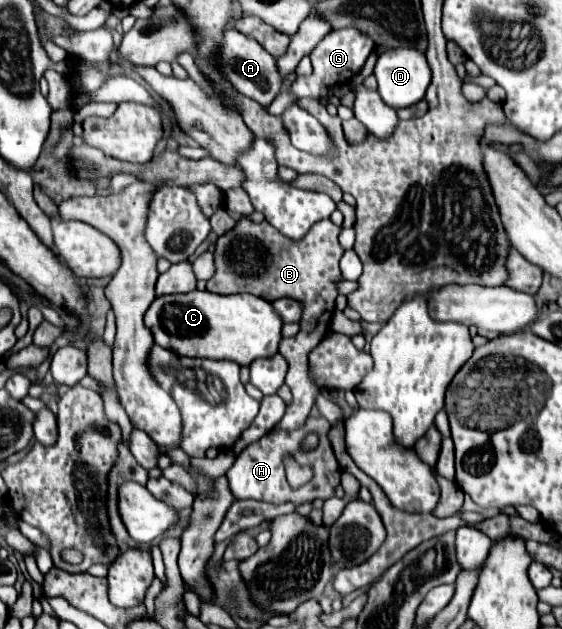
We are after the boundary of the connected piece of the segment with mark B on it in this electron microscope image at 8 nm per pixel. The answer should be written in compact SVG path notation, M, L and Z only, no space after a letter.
M242 216L234 230L220 236L214 250L216 274L208 280L208 290L216 294L236 294L250 292L266 300L292 298L302 304L303 313L300 319L300 332L292 338L280 342L280 354L288 360L290 370L286 384L292 390L292 404L286 408L284 418L278 422L276 430L294 430L300 428L318 396L310 376L308 376L308 358L306 354L324 340L330 330L334 300L338 296L338 282L344 280L338 262L344 254L344 248L338 242L340 228L332 220L316 222L302 240L290 240L288 236L276 232L268 222L254 224Z

